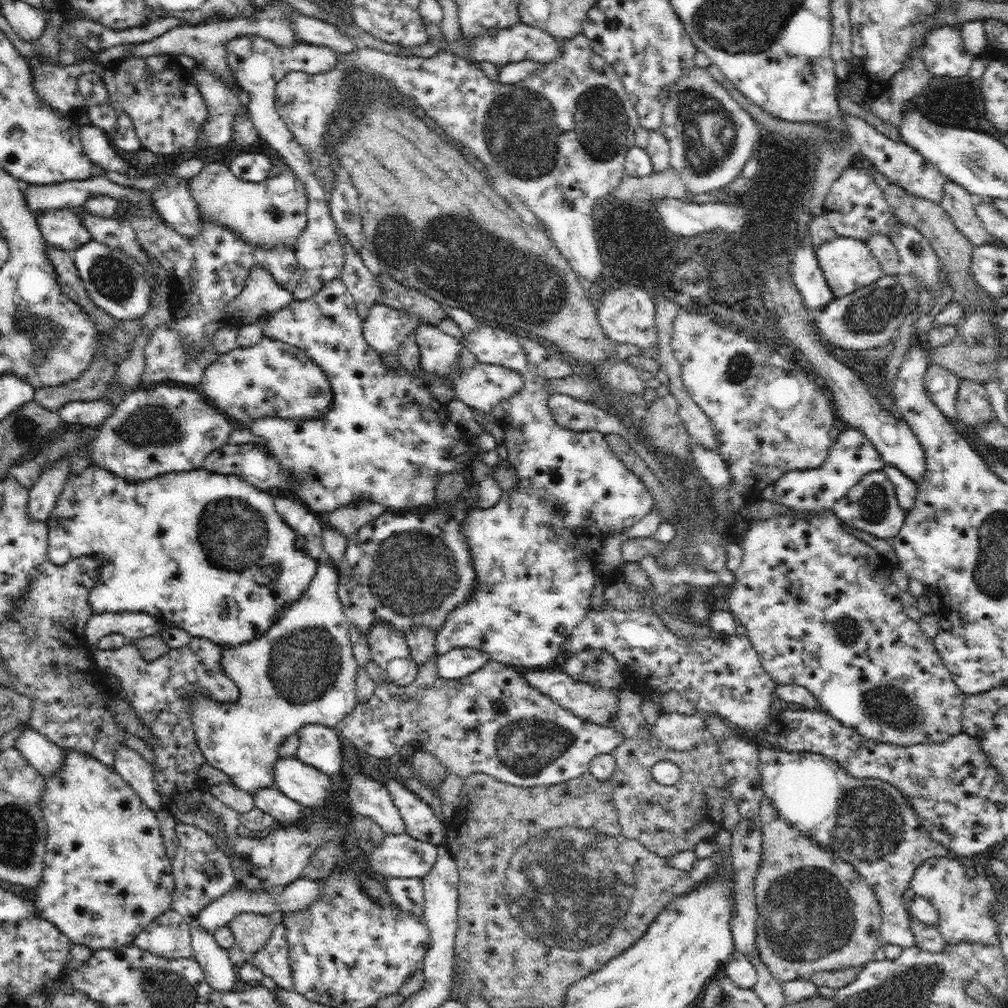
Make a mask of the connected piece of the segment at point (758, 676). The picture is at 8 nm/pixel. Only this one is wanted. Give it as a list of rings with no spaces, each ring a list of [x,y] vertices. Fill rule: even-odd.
[[[606,601],[606,608],[598,610],[591,608],[586,613],[582,622],[564,640],[560,652],[568,657],[585,648],[604,650],[612,654],[621,667],[628,666],[630,671],[638,672],[636,674],[638,682],[646,684],[647,680],[650,691],[658,690],[664,694],[674,689],[695,706],[696,712],[703,713],[704,716],[720,716],[728,723],[736,724],[749,735],[766,729],[774,713],[771,709],[772,692],[775,692],[778,684],[764,670],[760,657],[747,634],[742,636],[727,634],[727,638],[722,640],[715,640],[712,637],[698,640],[680,638],[660,621],[652,607],[641,606],[632,610],[620,610],[614,608],[610,601]]]

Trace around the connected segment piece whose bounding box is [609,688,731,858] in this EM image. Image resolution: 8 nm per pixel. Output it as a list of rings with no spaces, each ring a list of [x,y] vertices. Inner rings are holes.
[[[624,688],[618,698],[617,716],[611,725],[623,736],[623,744],[612,752],[615,770],[609,782],[614,787],[613,801],[622,836],[636,839],[662,858],[681,851],[694,851],[698,842],[714,843],[723,828],[724,801],[731,797],[720,765],[720,743],[708,736],[707,740],[685,752],[664,749],[660,741],[652,737],[653,726],[642,715],[642,696]],[[661,760],[671,760],[681,769],[677,784],[663,786],[655,783],[652,768]]]

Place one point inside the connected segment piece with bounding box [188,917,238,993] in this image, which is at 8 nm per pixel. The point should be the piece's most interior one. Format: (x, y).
(217, 967)

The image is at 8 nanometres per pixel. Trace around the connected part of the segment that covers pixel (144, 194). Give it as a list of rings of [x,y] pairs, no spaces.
[[[93,175],[91,178],[88,178],[88,180],[64,180],[64,182],[42,185],[28,184],[23,193],[28,208],[34,214],[38,214],[38,212],[48,212],[48,210],[58,210],[58,208],[74,209],[82,207],[83,204],[95,194],[108,195],[114,199],[118,199],[121,207],[124,207],[125,210],[129,210],[129,208],[133,207],[136,203],[140,203],[142,207],[148,207],[148,209],[156,211],[155,206],[153,206],[150,191],[142,191],[137,188],[118,185],[117,183],[110,181],[104,175]]]

